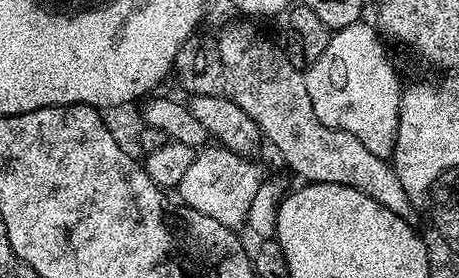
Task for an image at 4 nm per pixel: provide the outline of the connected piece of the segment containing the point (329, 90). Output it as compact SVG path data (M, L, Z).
M360 20L348 28L333 31L324 52L320 52L320 56L306 67L304 73L308 97L312 99L312 112L316 112L320 124L328 124L328 128L336 128L348 132L348 136L356 136L356 140L360 140L360 144L364 144L368 152L389 159L396 144L400 100L404 86L403 83L398 83L398 74L386 59L386 52L382 48L383 39L379 31L371 23L370 26L366 20Z

